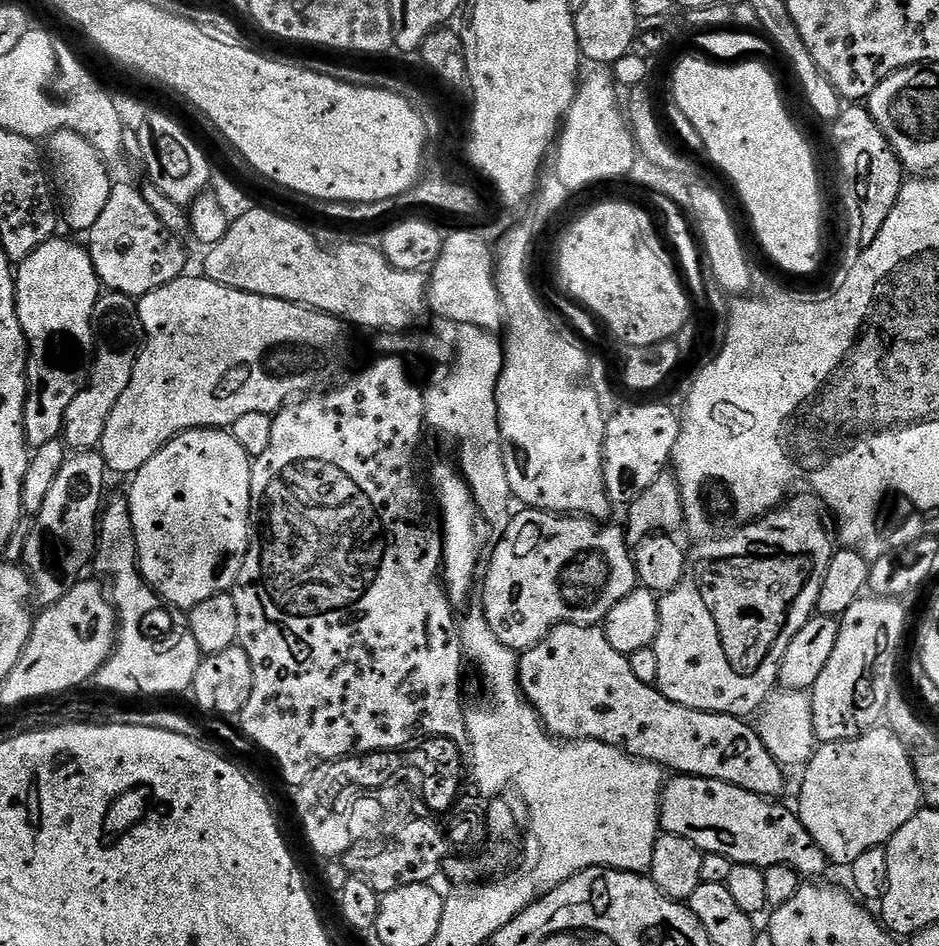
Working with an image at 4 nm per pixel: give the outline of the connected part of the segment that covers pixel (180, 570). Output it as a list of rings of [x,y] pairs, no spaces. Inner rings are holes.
[[[193,428],[191,432],[184,432],[180,436],[175,436],[164,445],[146,466],[139,468],[131,477],[132,489],[126,492],[128,509],[132,525],[136,531],[136,555],[138,557],[138,567],[140,575],[148,583],[148,587],[160,597],[165,605],[173,604],[176,608],[187,610],[198,606],[200,602],[206,602],[208,598],[214,598],[219,592],[231,593],[236,587],[236,579],[240,577],[241,570],[244,569],[244,559],[248,556],[250,541],[254,536],[252,526],[252,499],[250,498],[250,478],[252,477],[253,457],[238,446],[231,431],[217,430],[214,428]]]

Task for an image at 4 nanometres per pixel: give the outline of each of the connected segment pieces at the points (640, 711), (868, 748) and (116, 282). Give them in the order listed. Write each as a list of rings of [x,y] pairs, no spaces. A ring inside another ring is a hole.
[[[560,624],[557,628],[552,629],[551,634],[547,636],[538,646],[529,648],[527,652],[519,657],[520,665],[520,687],[524,690],[524,695],[528,697],[530,703],[536,707],[536,711],[540,713],[547,729],[553,736],[562,740],[597,740],[603,744],[609,744],[615,748],[621,748],[623,752],[630,756],[635,756],[638,760],[648,760],[651,764],[658,764],[665,769],[671,770],[676,774],[686,776],[701,776],[702,778],[710,778],[711,780],[721,780],[727,784],[738,786],[742,790],[750,790],[750,794],[758,794],[759,796],[767,796],[769,798],[780,798],[784,792],[784,772],[785,769],[774,758],[774,754],[770,754],[770,750],[764,745],[764,739],[761,738],[759,731],[755,727],[748,725],[747,719],[738,716],[728,716],[726,714],[718,714],[717,712],[699,712],[698,710],[690,710],[686,706],[678,706],[672,704],[663,696],[659,688],[642,682],[634,674],[634,670],[630,670],[630,662],[628,657],[623,656],[618,650],[614,650],[614,646],[610,646],[610,642],[606,638],[603,627],[593,626],[591,624]]]
[[[877,726],[852,740],[839,740],[833,744],[821,743],[803,769],[804,781],[800,784],[800,808],[798,815],[802,826],[814,838],[833,865],[851,866],[854,858],[866,854],[866,850],[884,846],[896,831],[922,808],[920,783],[916,777],[916,765],[907,745],[887,727]]]
[[[120,182],[113,183],[110,202],[106,202],[106,210],[102,210],[98,222],[94,222],[94,226],[86,234],[86,247],[92,256],[94,270],[101,285],[107,291],[121,292],[133,298],[150,294],[150,290],[158,290],[174,282],[179,276],[185,275],[187,268],[184,267],[188,264],[188,256],[184,253],[184,244],[185,241],[171,233],[154,214],[137,185]]]

